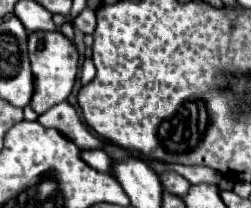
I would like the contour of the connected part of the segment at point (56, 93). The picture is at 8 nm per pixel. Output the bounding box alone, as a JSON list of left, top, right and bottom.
[28,30,78,114]

